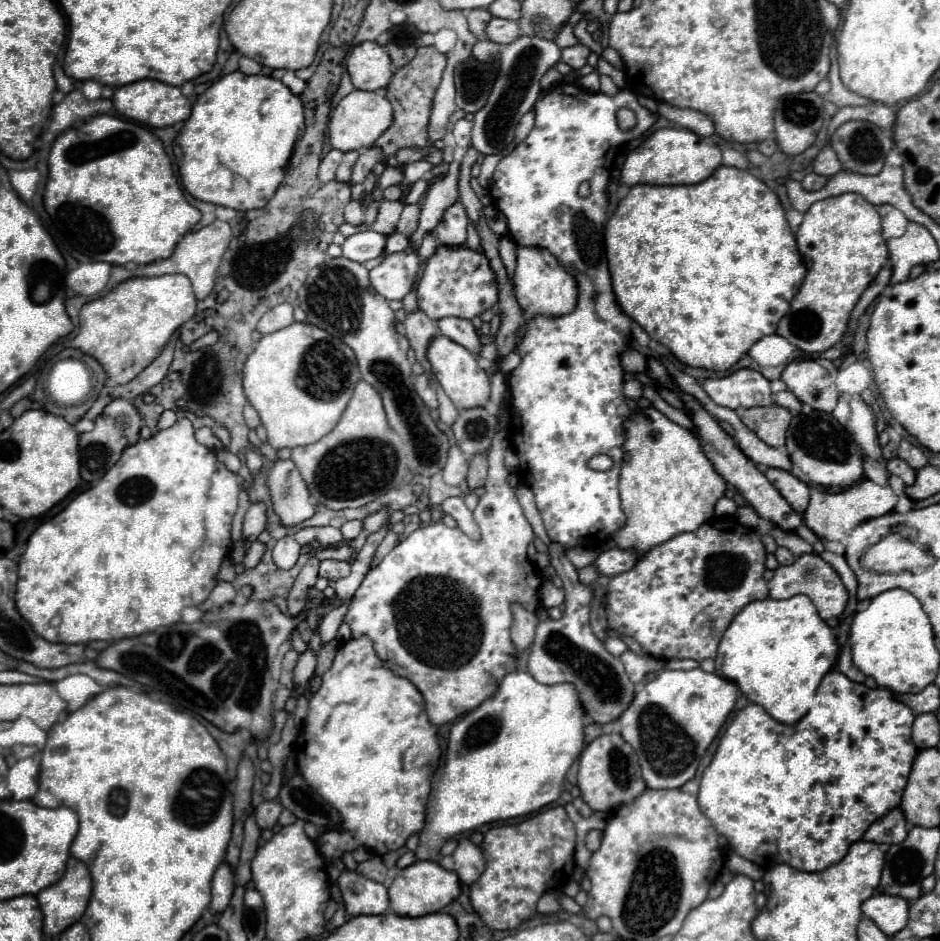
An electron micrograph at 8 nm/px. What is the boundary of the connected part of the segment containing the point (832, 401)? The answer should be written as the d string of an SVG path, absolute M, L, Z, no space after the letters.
M800 359L786 365L780 377L786 387L808 407L816 411L832 413L838 401L838 391L834 385L836 367L824 367L822 361Z

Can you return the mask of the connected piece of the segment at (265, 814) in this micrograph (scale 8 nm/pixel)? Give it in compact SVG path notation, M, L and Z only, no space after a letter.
M264 801L254 809L254 817L260 829L272 829L278 823L278 815L282 811L280 803L274 801Z

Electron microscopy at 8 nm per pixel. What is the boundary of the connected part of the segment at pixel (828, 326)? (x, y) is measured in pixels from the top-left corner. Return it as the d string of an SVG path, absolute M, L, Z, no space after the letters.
M856 193L822 199L804 213L796 241L808 271L776 333L806 353L822 353L842 339L854 305L888 261L880 215Z

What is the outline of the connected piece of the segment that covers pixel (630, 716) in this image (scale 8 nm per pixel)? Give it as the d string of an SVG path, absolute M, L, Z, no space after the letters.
M702 669L660 671L654 681L640 687L618 721L620 735L638 753L642 777L650 789L678 789L696 775L700 757L720 733L736 697L738 687L732 681Z

